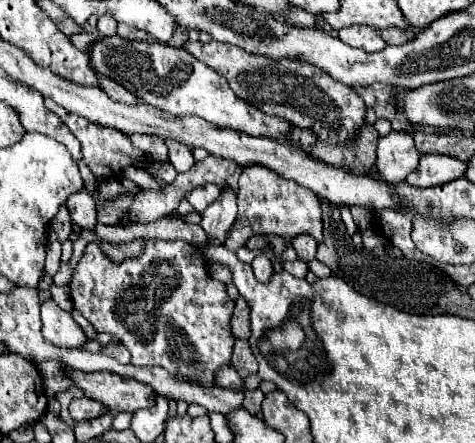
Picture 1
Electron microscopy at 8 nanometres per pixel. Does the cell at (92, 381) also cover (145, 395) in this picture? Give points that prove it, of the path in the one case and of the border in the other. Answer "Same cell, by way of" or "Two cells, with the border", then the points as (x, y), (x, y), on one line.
Same cell, by way of (107, 392), (137, 390)

